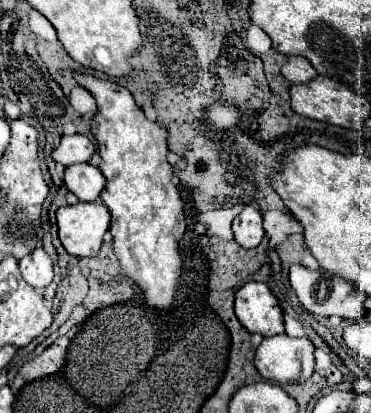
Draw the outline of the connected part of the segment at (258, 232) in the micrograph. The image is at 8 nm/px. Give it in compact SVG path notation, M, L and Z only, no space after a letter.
M245 205L233 223L233 235L241 247L245 249L257 247L265 235L261 213L255 207Z

